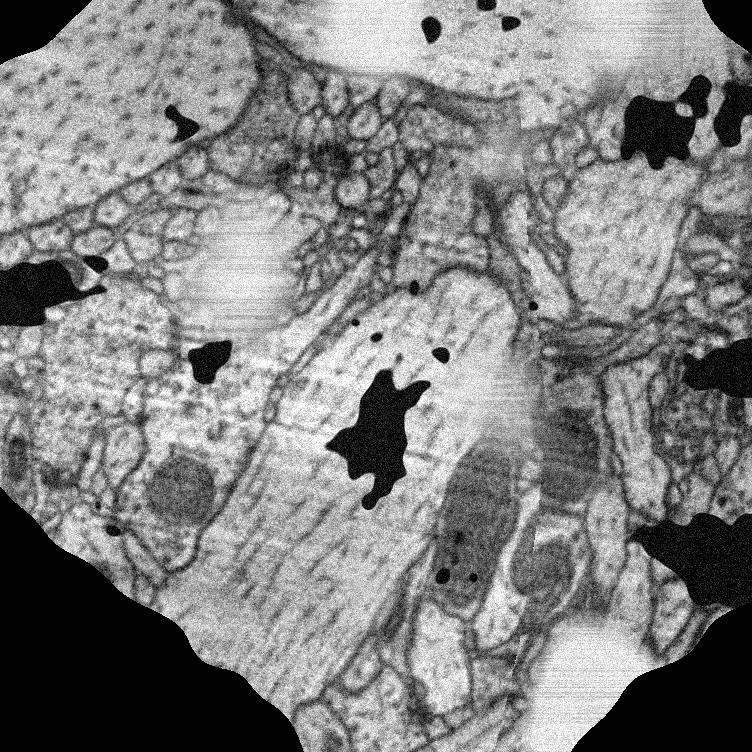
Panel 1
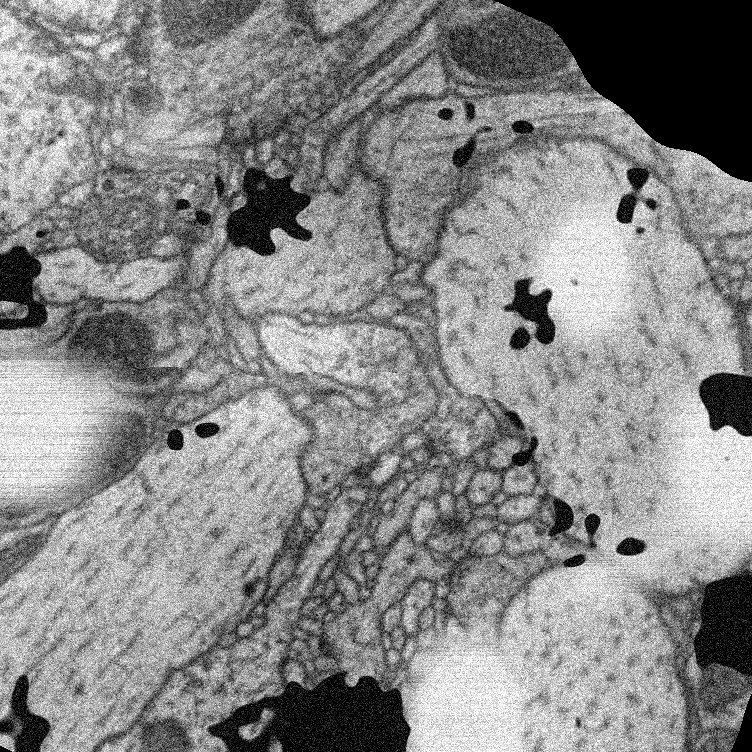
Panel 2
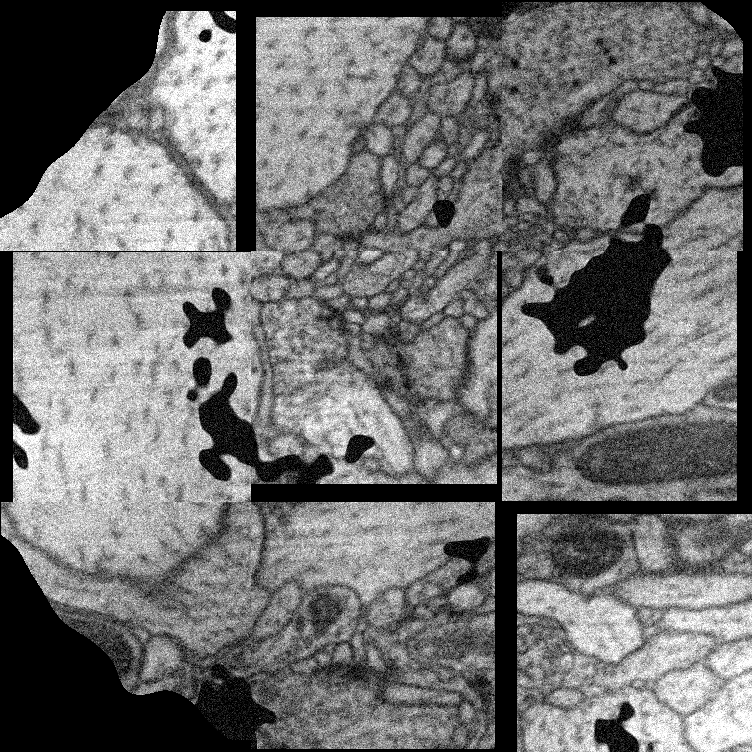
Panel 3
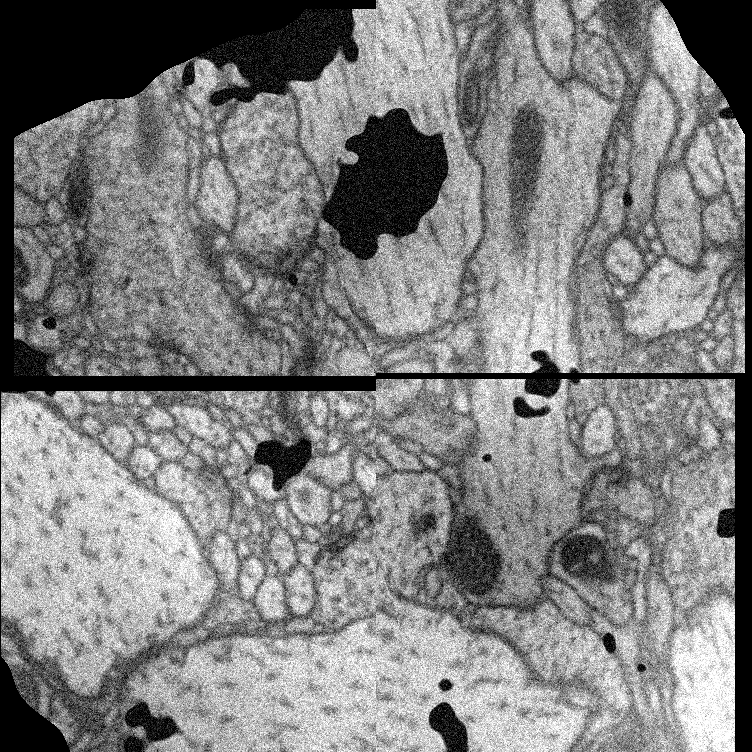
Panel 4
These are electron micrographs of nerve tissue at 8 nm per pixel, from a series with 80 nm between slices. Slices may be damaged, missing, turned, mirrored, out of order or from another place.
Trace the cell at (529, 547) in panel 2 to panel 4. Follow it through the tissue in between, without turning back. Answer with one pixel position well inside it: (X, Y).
(223, 555)

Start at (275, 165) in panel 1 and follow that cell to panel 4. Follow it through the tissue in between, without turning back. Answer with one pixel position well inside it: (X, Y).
(206, 498)

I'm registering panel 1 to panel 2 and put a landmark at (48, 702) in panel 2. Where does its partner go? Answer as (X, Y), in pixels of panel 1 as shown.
(249, 597)

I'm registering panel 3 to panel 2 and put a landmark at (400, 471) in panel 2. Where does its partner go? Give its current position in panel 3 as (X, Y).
(370, 309)

